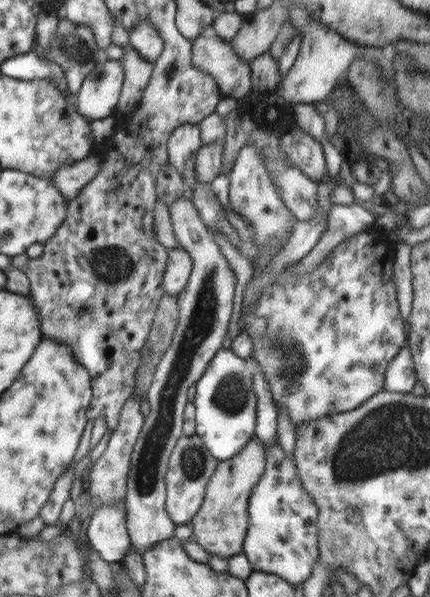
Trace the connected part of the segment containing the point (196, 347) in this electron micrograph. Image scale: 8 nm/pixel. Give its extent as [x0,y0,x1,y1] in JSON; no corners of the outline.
[125,196,236,555]

